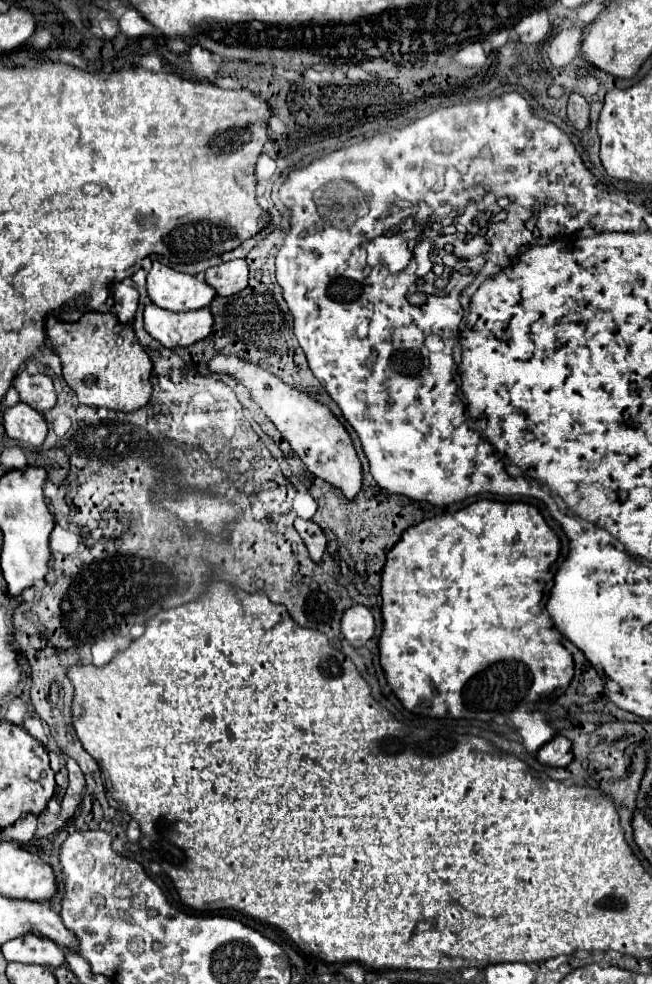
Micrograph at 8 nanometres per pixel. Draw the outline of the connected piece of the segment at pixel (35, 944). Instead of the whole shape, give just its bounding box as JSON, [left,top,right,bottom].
[3,934,65,968]

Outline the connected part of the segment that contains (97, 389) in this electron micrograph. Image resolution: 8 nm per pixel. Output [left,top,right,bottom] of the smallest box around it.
[45,312,153,412]

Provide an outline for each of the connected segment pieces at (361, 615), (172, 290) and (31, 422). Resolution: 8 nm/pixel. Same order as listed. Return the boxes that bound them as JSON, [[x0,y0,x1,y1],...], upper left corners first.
[[341,604,375,646],[147,262,215,312],[3,402,47,446]]

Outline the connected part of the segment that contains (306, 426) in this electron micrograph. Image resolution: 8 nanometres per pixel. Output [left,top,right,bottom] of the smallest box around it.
[207,354,361,500]

